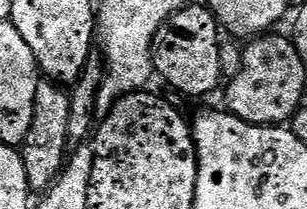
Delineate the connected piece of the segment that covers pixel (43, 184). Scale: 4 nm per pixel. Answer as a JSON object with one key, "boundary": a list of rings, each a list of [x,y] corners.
{"boundary":[[[52,81],[38,82],[31,129],[19,148],[23,165],[27,169],[27,181],[34,192],[48,191],[65,170],[69,151],[67,127],[70,124],[71,109],[70,92],[62,84]]]}

